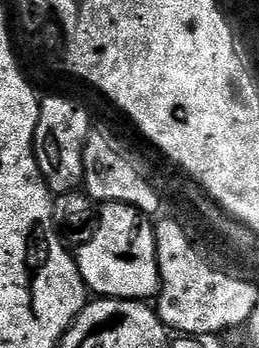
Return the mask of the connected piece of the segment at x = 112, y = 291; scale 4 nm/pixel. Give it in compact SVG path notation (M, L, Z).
M102 203L89 238L90 240L81 249L76 249L75 259L86 289L94 297L145 302L158 295L161 279L157 265L157 234L154 221L146 213L140 212L130 204Z

